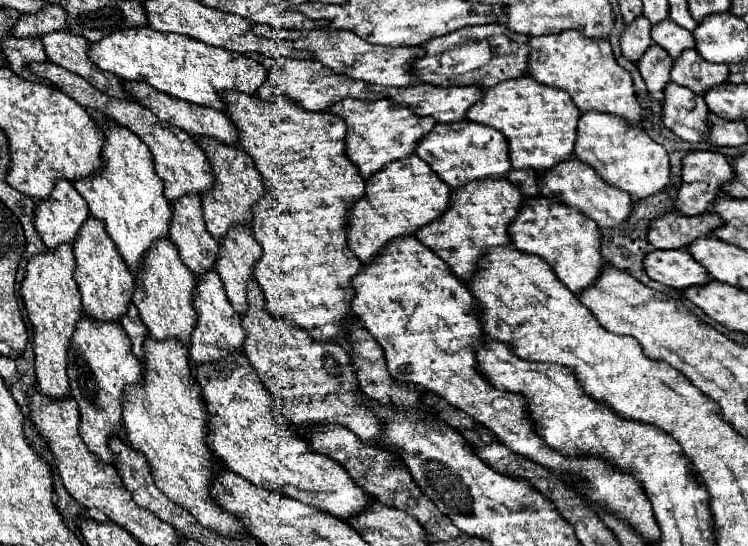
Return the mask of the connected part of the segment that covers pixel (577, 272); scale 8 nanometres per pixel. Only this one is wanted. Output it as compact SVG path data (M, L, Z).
M526 197L522 201L520 217L510 223L508 233L518 251L542 257L572 293L580 293L590 287L604 267L598 225L594 225L594 221L590 221L584 213L570 209L568 205L558 205L558 201L550 201L548 197Z

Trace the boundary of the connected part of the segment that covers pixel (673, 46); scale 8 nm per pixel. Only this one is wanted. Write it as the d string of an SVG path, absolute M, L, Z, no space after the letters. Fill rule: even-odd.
M666 19L660 21L658 25L652 25L652 41L668 51L672 59L680 57L682 51L694 49L694 37L690 31L682 29L680 25L674 25L674 21Z

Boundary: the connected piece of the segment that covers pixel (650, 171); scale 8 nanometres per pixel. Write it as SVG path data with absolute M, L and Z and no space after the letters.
M586 111L580 115L574 155L592 165L606 183L630 193L636 199L660 193L670 181L670 163L662 145L652 141L640 125L626 125L622 117L610 117L608 113Z

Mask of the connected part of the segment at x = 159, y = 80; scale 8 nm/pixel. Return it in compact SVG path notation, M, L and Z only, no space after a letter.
M148 25L114 31L106 35L106 39L102 37L102 41L88 47L88 57L94 65L116 73L124 81L144 81L162 93L196 105L214 107L218 111L224 111L224 103L220 99L222 91L256 91L266 79L266 69L250 57L206 45L186 35L162 33Z

